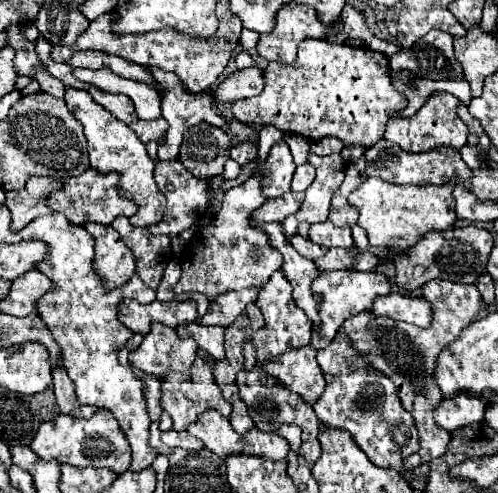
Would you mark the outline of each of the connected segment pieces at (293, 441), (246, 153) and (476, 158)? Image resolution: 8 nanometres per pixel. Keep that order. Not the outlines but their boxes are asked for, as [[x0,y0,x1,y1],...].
[[278,425,300,451],[230,143,258,167],[460,145,480,169]]

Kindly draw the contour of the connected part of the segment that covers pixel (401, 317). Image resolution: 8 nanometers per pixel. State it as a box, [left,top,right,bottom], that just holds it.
[374,293,432,327]

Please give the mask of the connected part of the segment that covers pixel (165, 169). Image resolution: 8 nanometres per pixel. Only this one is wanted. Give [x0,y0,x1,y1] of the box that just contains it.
[148,159,208,237]

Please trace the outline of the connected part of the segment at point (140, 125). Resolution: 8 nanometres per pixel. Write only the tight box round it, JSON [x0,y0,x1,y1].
[130,119,168,143]

